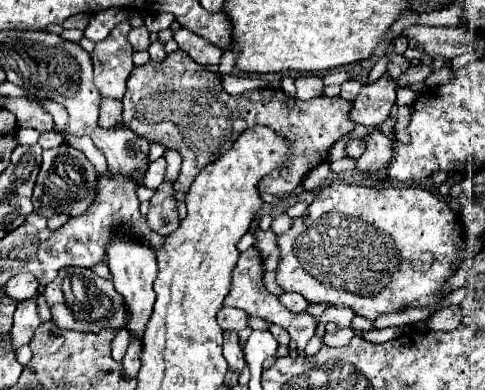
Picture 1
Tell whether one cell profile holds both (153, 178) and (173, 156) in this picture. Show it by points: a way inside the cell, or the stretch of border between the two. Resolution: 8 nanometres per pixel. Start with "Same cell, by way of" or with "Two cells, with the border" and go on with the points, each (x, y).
Two cells, with the border (163, 157), (166, 159), (167, 162), (167, 169), (164, 182)

